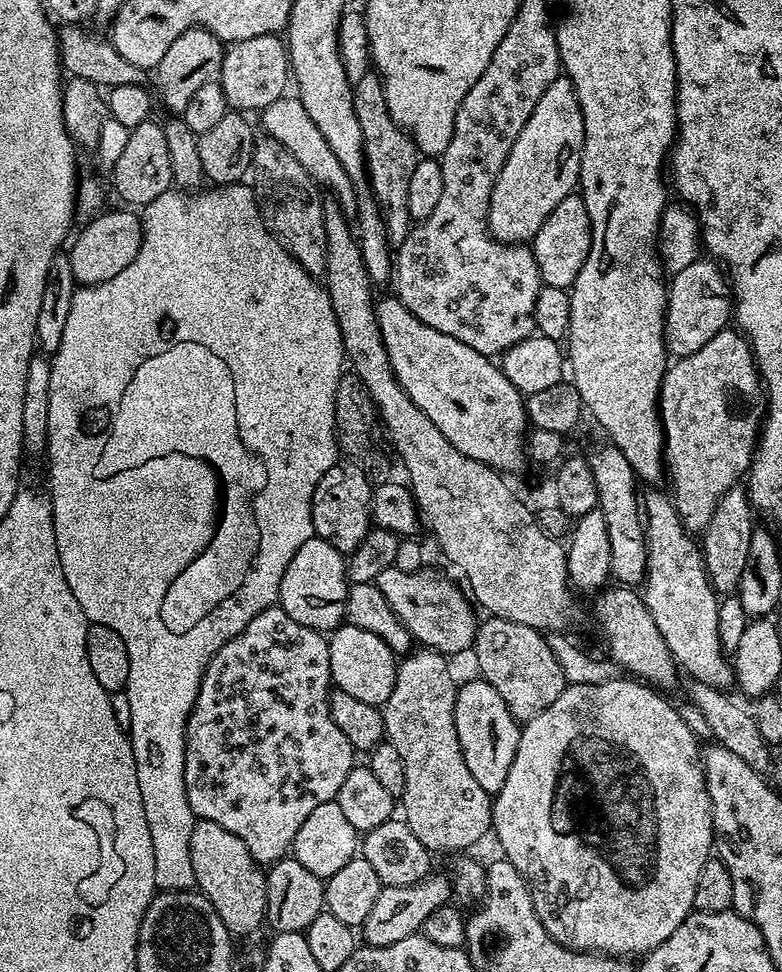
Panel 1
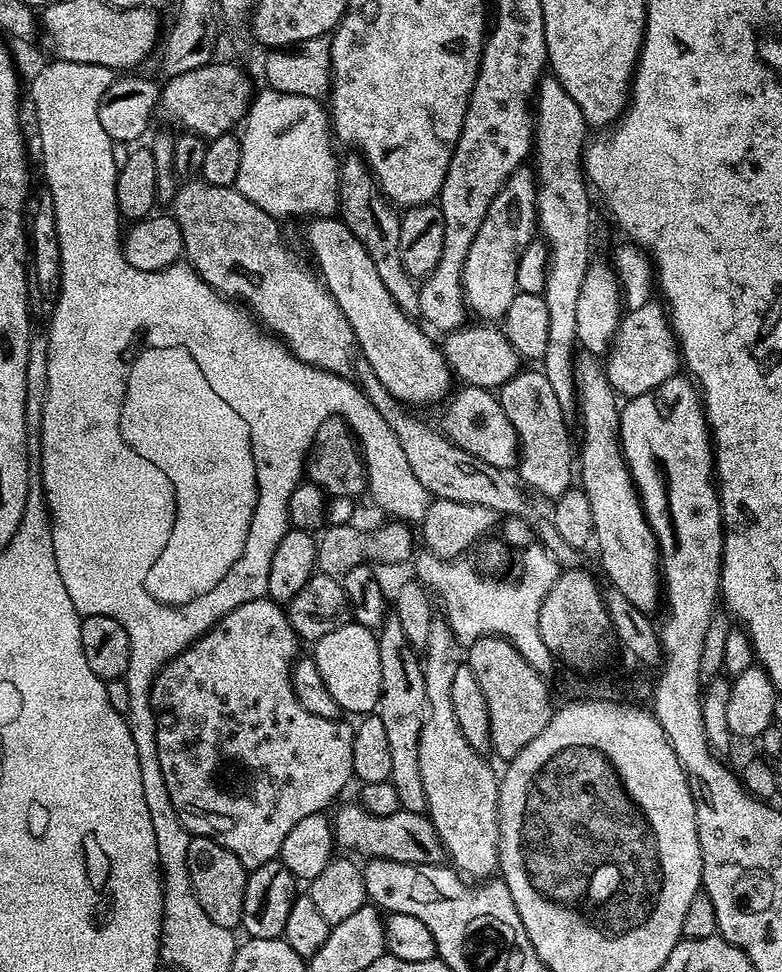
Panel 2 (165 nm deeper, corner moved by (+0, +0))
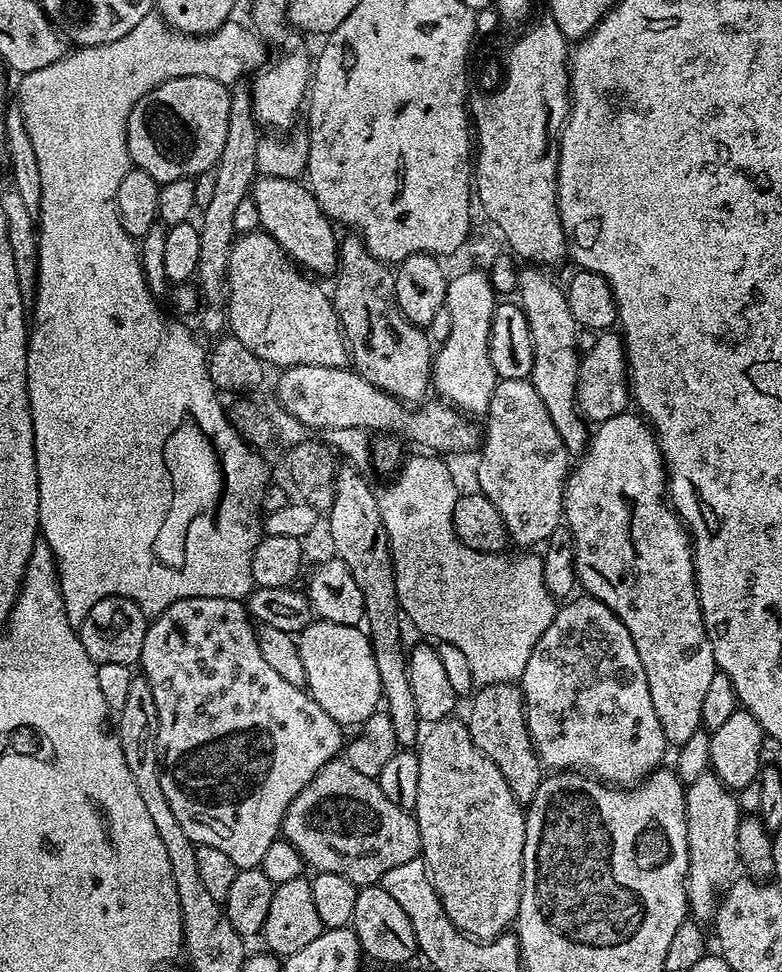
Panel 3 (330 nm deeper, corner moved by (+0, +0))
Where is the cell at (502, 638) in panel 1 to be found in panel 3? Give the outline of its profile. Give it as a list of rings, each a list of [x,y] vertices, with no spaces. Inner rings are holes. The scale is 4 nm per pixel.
[[[515,683],[485,684],[475,689],[471,700],[472,709],[466,715],[466,723],[474,746],[478,746],[478,750],[482,750],[482,754],[502,770],[502,778],[506,778],[506,786],[510,786],[514,798],[527,806],[540,785],[542,765],[530,738],[524,696]]]

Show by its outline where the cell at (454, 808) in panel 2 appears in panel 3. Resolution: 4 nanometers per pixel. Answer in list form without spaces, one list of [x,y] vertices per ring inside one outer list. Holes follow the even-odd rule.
[[[447,718],[436,723],[429,723],[423,729],[422,735],[418,740],[418,798],[414,815],[418,822],[418,834],[420,835],[420,856],[424,866],[428,870],[428,875],[432,877],[432,885],[450,918],[454,922],[456,929],[466,936],[471,936],[473,940],[485,941],[493,940],[496,936],[503,936],[513,927],[518,906],[520,905],[520,895],[522,894],[522,862],[524,861],[524,843],[526,842],[526,826],[524,825],[525,809],[520,801],[514,798],[510,786],[506,786],[506,778],[502,778],[502,770],[474,746],[470,738],[470,730],[463,719],[454,720]]]

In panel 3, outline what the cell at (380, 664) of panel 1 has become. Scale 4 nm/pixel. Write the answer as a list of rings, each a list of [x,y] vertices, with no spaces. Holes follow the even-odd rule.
[[[317,619],[299,633],[300,657],[306,668],[306,691],[334,722],[363,726],[382,704],[378,662],[363,627]]]

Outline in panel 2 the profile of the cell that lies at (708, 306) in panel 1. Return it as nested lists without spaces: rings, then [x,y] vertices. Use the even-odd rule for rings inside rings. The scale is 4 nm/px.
[[[650,302],[646,306],[638,306],[638,310],[628,312],[621,319],[620,329],[612,341],[611,356],[612,361],[606,364],[608,384],[613,392],[624,398],[646,394],[654,390],[654,386],[662,386],[662,382],[677,375],[682,368],[682,357],[665,305]]]

